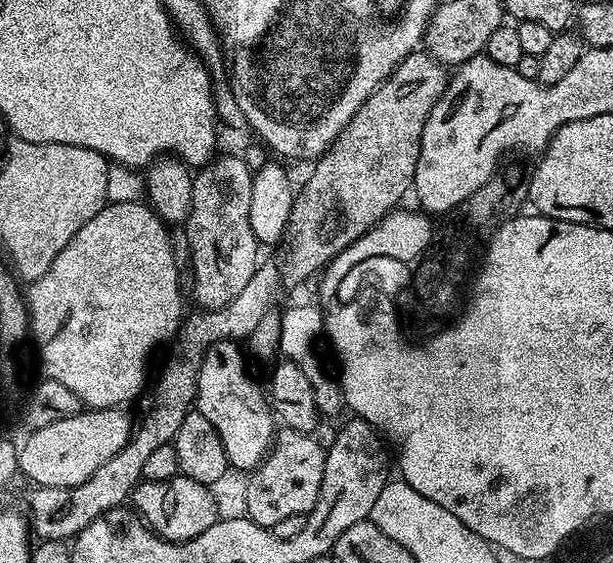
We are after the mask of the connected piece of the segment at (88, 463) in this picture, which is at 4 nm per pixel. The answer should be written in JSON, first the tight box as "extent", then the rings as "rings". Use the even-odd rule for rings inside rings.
{"extent":[17,408,135,488],"rings":[[[85,408],[80,414],[55,420],[55,424],[47,424],[47,428],[32,431],[28,435],[30,438],[19,446],[17,465],[20,473],[26,474],[37,486],[67,488],[83,484],[129,443],[135,426],[129,423],[125,412],[121,408]]]}

